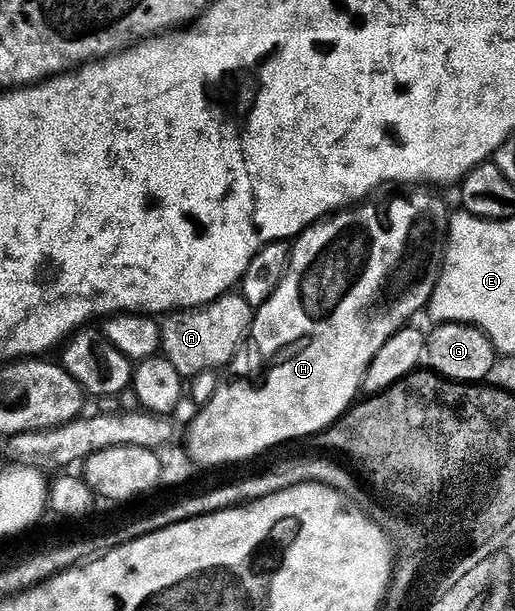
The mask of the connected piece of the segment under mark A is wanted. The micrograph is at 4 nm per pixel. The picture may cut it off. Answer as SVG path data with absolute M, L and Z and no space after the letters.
M239 292L220 294L207 306L172 312L162 319L162 357L167 358L185 380L191 380L206 370L215 370L218 366L230 367L235 355L240 353L251 329L253 306L235 293Z

